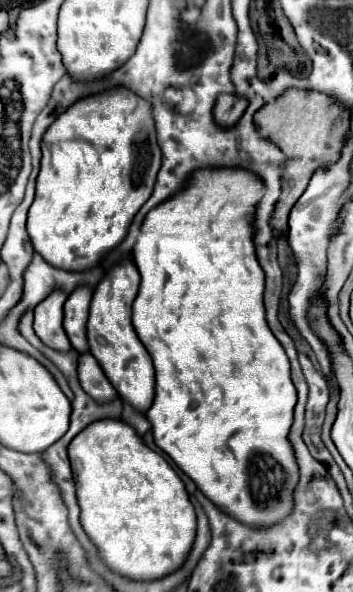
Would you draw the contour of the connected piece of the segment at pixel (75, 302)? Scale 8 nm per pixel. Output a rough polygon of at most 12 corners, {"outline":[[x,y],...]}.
{"outline":[[77,287],[65,301],[65,333],[75,351],[89,351],[85,323],[93,291]]}

